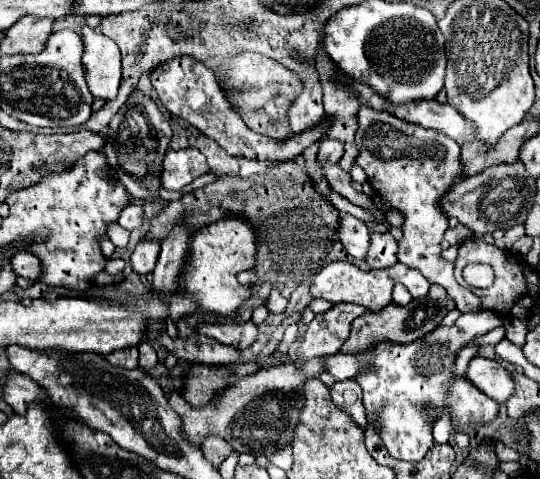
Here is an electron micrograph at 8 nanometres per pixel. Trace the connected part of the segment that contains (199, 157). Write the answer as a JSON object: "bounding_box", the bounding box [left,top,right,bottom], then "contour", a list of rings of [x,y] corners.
{"bounding_box":[161,148,209,190],"contour":[[[195,148],[167,150],[161,170],[161,186],[165,190],[183,190],[195,178],[209,170],[205,156]]]}

